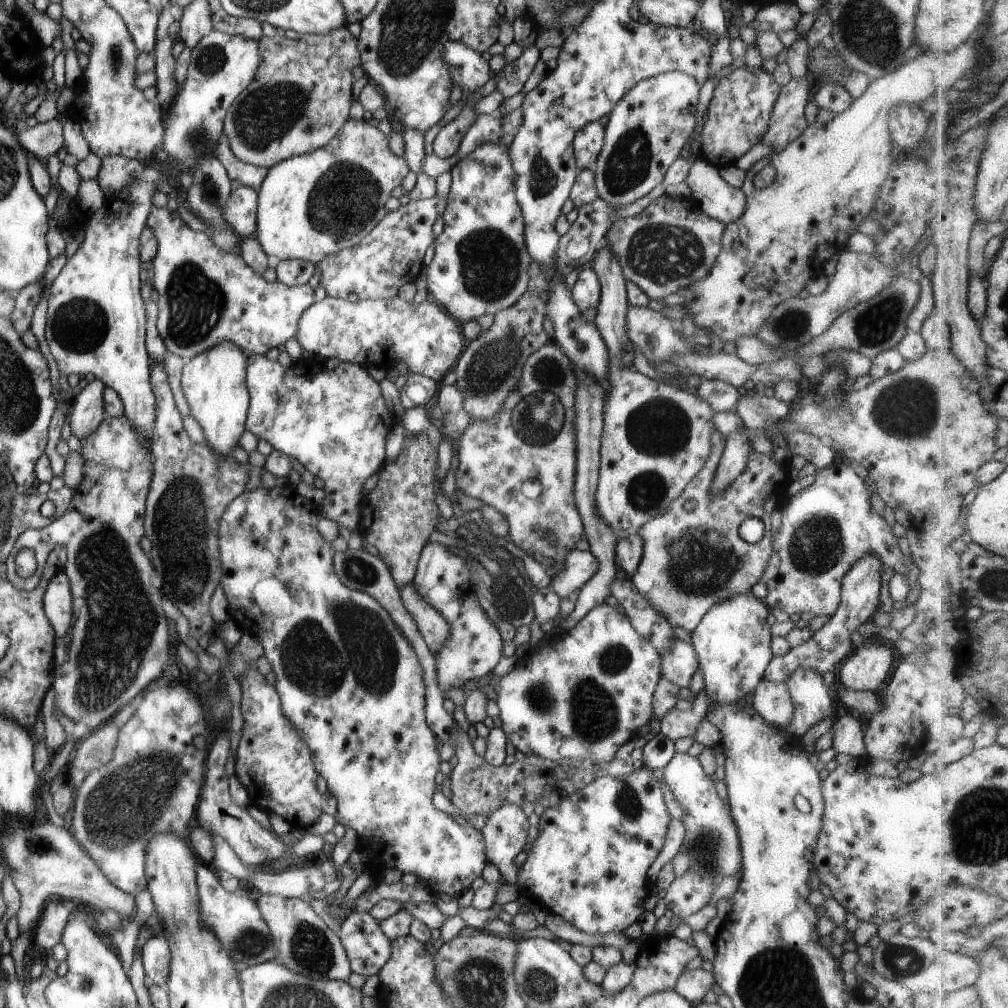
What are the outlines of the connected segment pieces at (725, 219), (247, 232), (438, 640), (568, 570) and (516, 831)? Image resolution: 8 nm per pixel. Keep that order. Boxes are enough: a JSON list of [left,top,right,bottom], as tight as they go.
[[685,159,745,224],[224,186,257,239],[399,582,448,653],[550,549,599,598],[481,803,528,884]]

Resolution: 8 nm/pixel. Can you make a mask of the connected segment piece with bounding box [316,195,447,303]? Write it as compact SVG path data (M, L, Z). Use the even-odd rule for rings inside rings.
M434 195L428 199L411 200L406 205L400 205L395 211L388 211L381 222L364 237L362 242L353 247L342 249L336 254L329 254L316 265L316 270L322 272L320 285L324 286L328 297L338 297L357 303L366 299L382 300L398 297L400 289L409 282L415 282L424 269L424 253L434 241L432 226L438 216L443 215L447 199Z

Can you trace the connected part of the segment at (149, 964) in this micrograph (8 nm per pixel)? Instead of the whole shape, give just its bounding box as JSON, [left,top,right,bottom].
[141,935,171,985]

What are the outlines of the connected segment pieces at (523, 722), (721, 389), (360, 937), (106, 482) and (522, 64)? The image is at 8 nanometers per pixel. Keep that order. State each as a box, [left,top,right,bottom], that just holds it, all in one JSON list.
[[491,603,661,761],[697,379,742,412],[337,911,393,977],[6,416,170,731],[494,45,541,95]]

